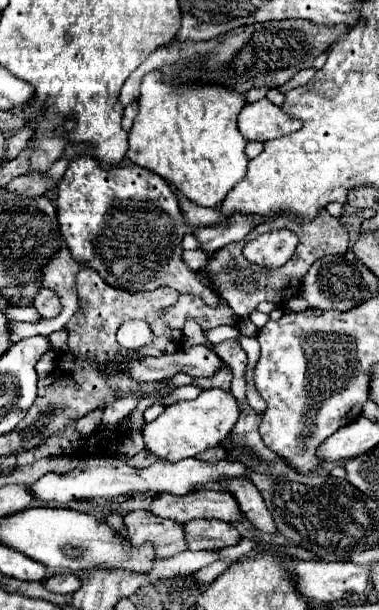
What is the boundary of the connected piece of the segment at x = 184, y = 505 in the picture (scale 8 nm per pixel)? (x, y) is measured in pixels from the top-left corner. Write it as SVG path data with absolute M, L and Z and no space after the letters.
M195 490L185 496L161 494L151 504L151 512L175 520L179 524L195 518L217 518L223 522L241 522L245 520L243 510L239 508L237 498L231 492L215 490Z

